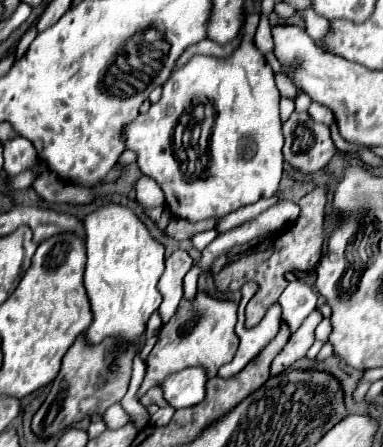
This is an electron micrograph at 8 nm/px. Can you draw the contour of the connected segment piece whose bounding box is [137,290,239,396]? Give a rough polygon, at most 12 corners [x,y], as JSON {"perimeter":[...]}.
{"perimeter":[[197,290],[147,356],[137,396],[165,376],[233,360],[237,304]]}

